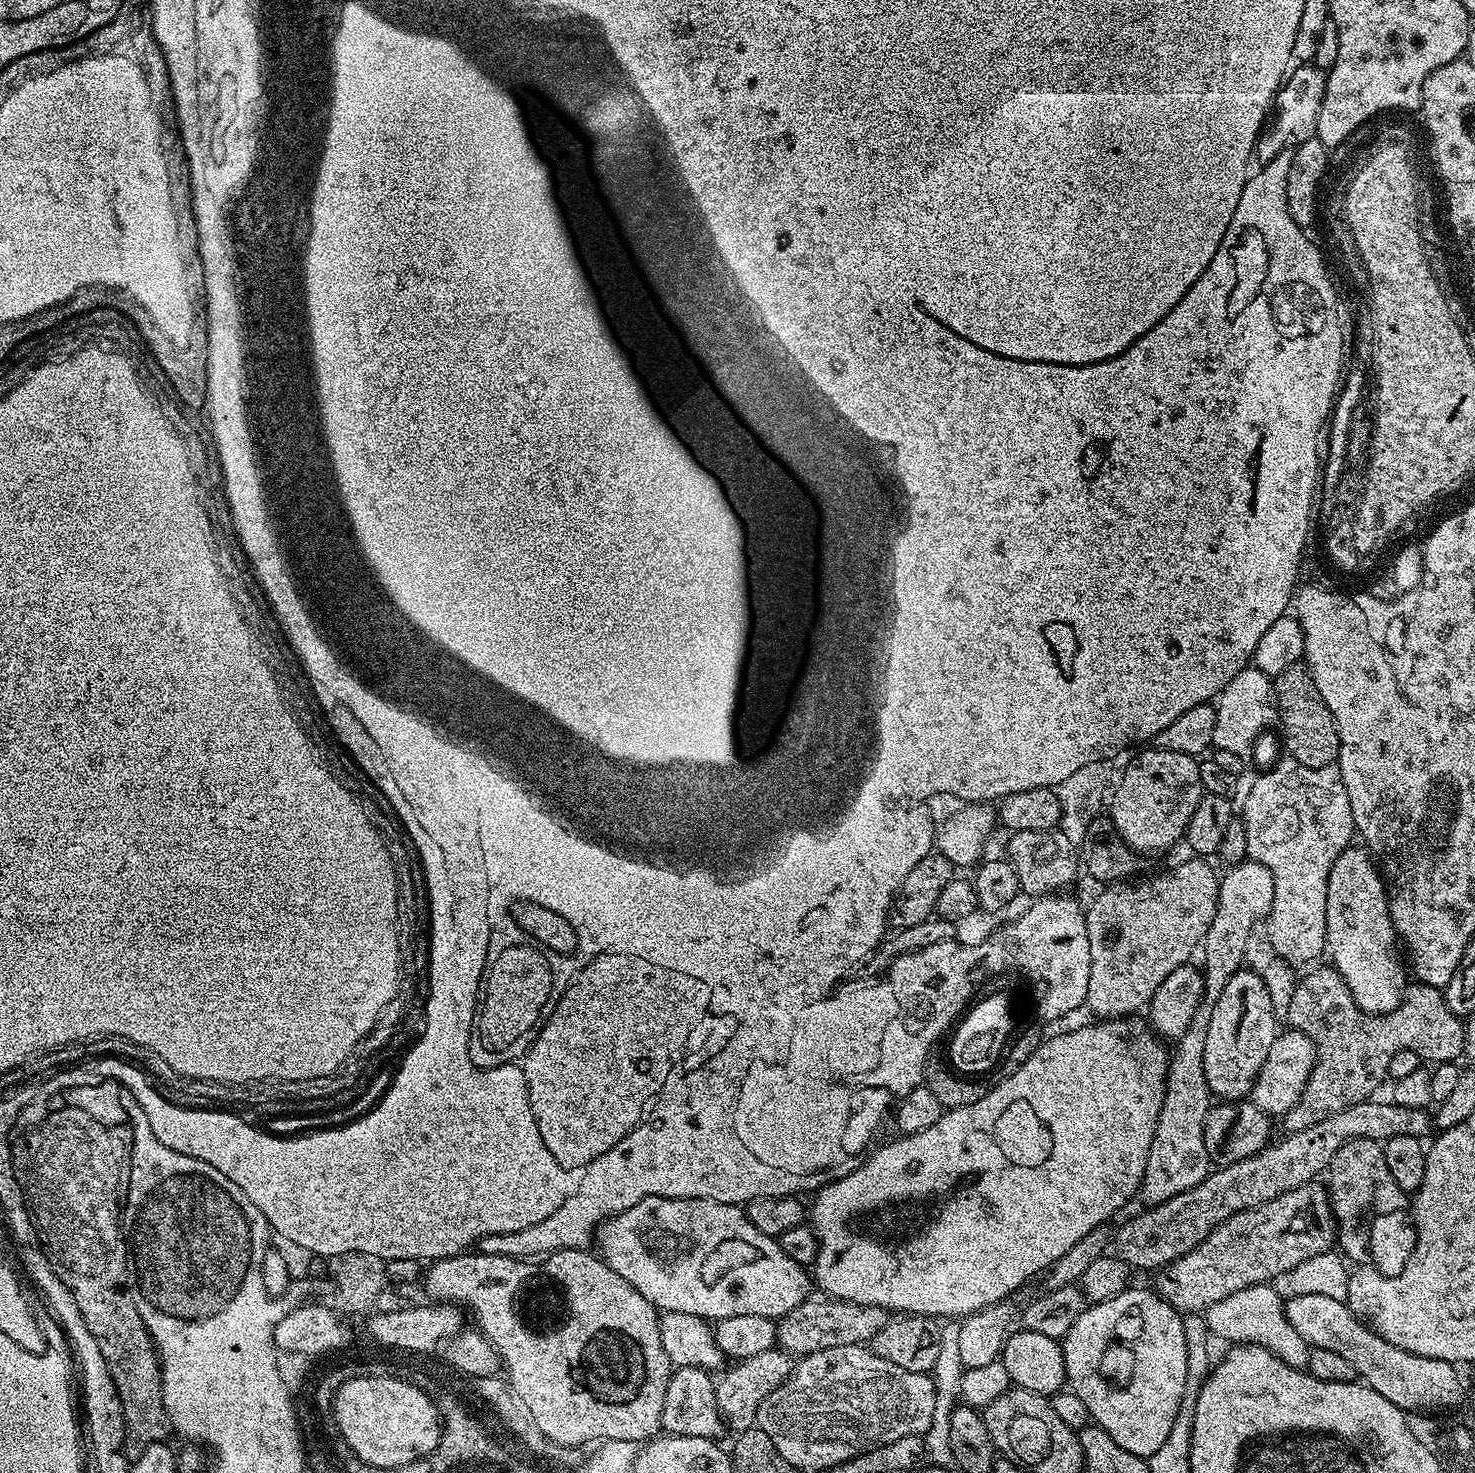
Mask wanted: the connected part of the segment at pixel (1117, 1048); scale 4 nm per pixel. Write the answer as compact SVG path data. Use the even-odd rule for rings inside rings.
M1108 1018L1103 1022L1092 1022L1096 1024L1084 1024L1081 1028L1072 1028L1069 1032L1060 1032L1057 1036L1041 1039L1040 1045L1026 1062L1019 1066L1018 1070L1000 1078L993 1088L989 1087L985 1091L982 1098L978 1098L978 1102L974 1102L970 1106L962 1106L961 1108L949 1108L945 1111L942 1118L938 1118L938 1122L934 1122L934 1126L930 1126L930 1130L922 1130L922 1134L914 1134L913 1136L901 1135L900 1140L892 1140L889 1144L884 1144L865 1164L860 1164L857 1168L853 1167L847 1174L840 1176L837 1180L830 1184L825 1184L823 1188L815 1193L816 1201L813 1202L812 1208L810 1204L810 1227L816 1234L816 1241L820 1243L818 1246L818 1254L816 1255L816 1263L814 1265L814 1284L817 1289L821 1288L825 1297L833 1300L849 1300L854 1304L862 1306L878 1306L879 1308L887 1308L892 1314L911 1314L913 1316L930 1316L933 1318L963 1318L974 1314L983 1308L989 1308L992 1304L997 1304L999 1300L1007 1300L1010 1294L1016 1294L1021 1291L1020 1287L1027 1282L1031 1276L1039 1277L1045 1270L1051 1268L1054 1262L1058 1262L1058 1258L1062 1258L1062 1254L1066 1254L1066 1250L1070 1250L1070 1246L1074 1246L1074 1242L1079 1242L1081 1238L1086 1238L1089 1228L1097 1227L1098 1222L1108 1222L1112 1215L1131 1198L1137 1195L1138 1189L1141 1187L1141 1180L1146 1170L1147 1155L1150 1154L1151 1139L1154 1138L1154 1130L1158 1124L1159 1110L1162 1109L1164 1096L1164 1081L1167 1078L1169 1064L1169 1049L1158 1039L1151 1027L1146 1026L1143 1019L1140 1018Z

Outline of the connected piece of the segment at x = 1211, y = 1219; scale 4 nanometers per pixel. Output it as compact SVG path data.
M1376 1098L1363 1100L1361 1104L1355 1104L1346 1110L1338 1110L1338 1114L1330 1114L1330 1118L1322 1118L1322 1122L1314 1122L1314 1126L1306 1126L1306 1130L1289 1132L1283 1137L1285 1140L1278 1141L1279 1139L1277 1139L1275 1142L1269 1143L1268 1147L1250 1158L1242 1158L1233 1164L1225 1164L1209 1171L1204 1180L1184 1193L1175 1194L1169 1201L1145 1207L1141 1216L1130 1217L1120 1229L1112 1232L1111 1255L1126 1262L1134 1270L1140 1270L1140 1268L1167 1269L1168 1265L1173 1264L1178 1258L1182 1258L1182 1254L1197 1248L1219 1224L1226 1222L1234 1214L1262 1206L1266 1202L1278 1198L1278 1194L1286 1194L1303 1184L1312 1184L1315 1176L1322 1175L1321 1177L1323 1177L1331 1169L1334 1154L1339 1148L1346 1146L1346 1142L1351 1140L1383 1142L1399 1136L1417 1136L1422 1140L1431 1130L1434 1130L1434 1120L1427 1109L1398 1106L1391 1102L1379 1104L1378 1100Z

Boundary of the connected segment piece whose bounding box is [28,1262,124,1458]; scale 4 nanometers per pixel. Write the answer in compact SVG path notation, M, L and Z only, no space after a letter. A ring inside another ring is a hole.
M47 1263L32 1264L28 1268L34 1283L40 1287L44 1300L50 1311L56 1315L60 1328L66 1339L72 1343L72 1352L76 1355L75 1367L78 1369L78 1380L84 1383L84 1400L82 1396L82 1420L86 1425L86 1440L90 1445L93 1457L110 1456L124 1447L124 1415L122 1402L118 1398L118 1390L114 1386L114 1378L110 1378L110 1370L106 1370L106 1358L102 1358L102 1350L98 1350L98 1342L94 1334L86 1326L86 1318L78 1310L78 1302L74 1294L49 1269Z

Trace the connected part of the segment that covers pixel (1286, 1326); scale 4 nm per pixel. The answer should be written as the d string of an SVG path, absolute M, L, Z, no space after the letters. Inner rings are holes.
M1271 1283L1252 1284L1249 1288L1222 1298L1222 1302L1214 1302L1203 1313L1208 1328L1217 1341L1229 1340L1227 1343L1232 1346L1257 1344L1259 1348L1282 1353L1286 1366L1307 1369L1312 1348L1290 1326L1290 1322L1282 1314L1282 1297L1272 1288L1275 1287Z

